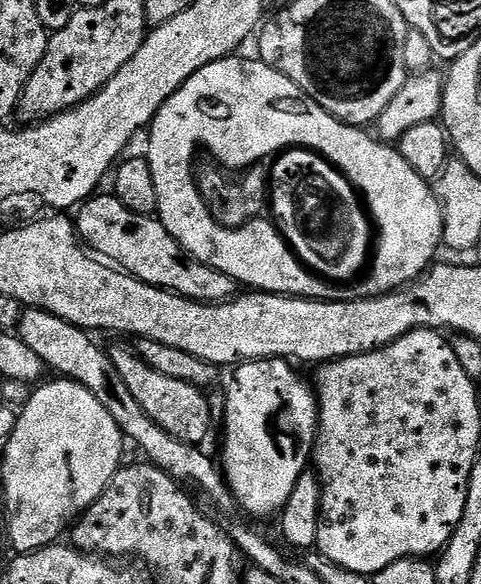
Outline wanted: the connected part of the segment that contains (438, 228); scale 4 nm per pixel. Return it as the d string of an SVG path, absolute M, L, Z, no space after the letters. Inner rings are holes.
M233 56L223 58L214 64L206 64L154 116L152 125L147 131L148 151L146 157L150 164L150 172L154 172L154 189L158 192L158 208L156 214L160 223L178 240L178 244L192 258L197 258L202 264L210 264L218 268L218 272L226 272L238 284L246 285L256 292L266 294L286 294L294 298L313 298L315 302L348 302L352 298L378 298L409 282L416 281L437 257L436 249L441 249L444 237L444 213L436 191L430 185L429 179L418 176L410 164L400 155L395 145L389 144L379 137L373 136L367 129L352 126L335 118L326 108L319 106L308 93L294 80L290 80L273 66L248 58ZM196 139L200 144L206 144L209 153L216 158L217 163L224 168L247 168L256 165L260 154L268 155L268 150L276 150L276 146L284 146L284 142L313 142L320 150L328 150L364 190L368 190L368 198L372 198L372 210L376 210L376 218L380 218L380 226L384 226L384 243L380 249L380 259L372 278L364 282L364 286L356 286L356 290L339 290L337 286L324 286L324 282L316 282L316 278L308 278L296 262L292 262L292 254L280 246L280 238L268 230L268 226L256 228L248 238L246 246L228 246L228 252L216 262L216 238L220 230L212 226L212 218L204 214L204 206L200 206L200 198L196 198L196 190L192 190L192 178L188 178L188 158L192 158L192 146Z

